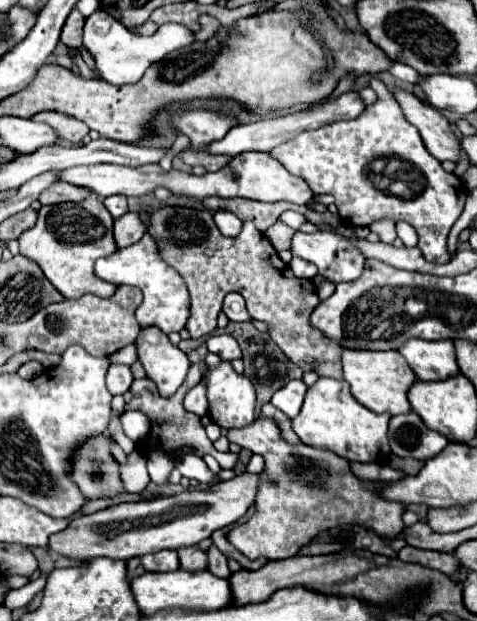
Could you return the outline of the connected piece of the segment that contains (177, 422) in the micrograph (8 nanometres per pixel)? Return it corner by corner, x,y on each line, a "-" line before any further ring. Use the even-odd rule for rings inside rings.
191,364
185,382
183,382
183,384
179,386
179,390
177,390
173,396
169,396
169,398
159,396
157,386
155,386
149,378
135,380
133,386
131,386
133,400
131,400
129,404
125,404
125,412
127,412
127,410
141,410
141,412
149,418
149,422
151,422
151,430
149,430
147,438
145,438
143,444
141,444
141,450
143,450
145,454
155,452
155,450
163,450
163,452
171,454
171,448
173,448
173,458
183,456
183,454
195,454
195,456
203,458
205,454
211,454
211,456
221,464
221,468
233,468
235,462
237,462
237,456
231,454
231,452
227,452
227,454
217,452
217,450
213,448
213,442
211,442
211,440
207,438
207,434
205,434
205,426
201,424
201,418
199,418
197,414
191,414
191,412
187,412
187,410
183,408
183,396
187,394
189,388
197,386
197,384
201,382
201,378
203,378
201,366
199,366
199,364

